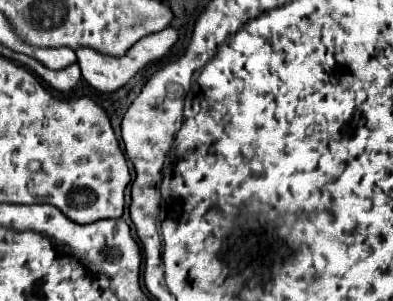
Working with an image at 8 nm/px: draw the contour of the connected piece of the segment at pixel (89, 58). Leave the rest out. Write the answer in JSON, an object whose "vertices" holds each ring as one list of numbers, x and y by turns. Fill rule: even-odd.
{"vertices":[[167,27,167,29,163,29,161,33,153,33,153,35,147,35,145,39,141,39,141,41,137,41,137,43,127,51,127,55,123,55,123,57,109,57,109,55,101,55,101,53,97,53,97,51,81,49,81,51,77,51,77,65,81,67,83,79,85,79,93,89,97,89,97,91,101,91,101,93,113,93,113,91,125,87,125,85,129,83,129,79,135,77,145,65,163,59,163,57,169,53,169,49,177,43,177,39,179,39,179,33,177,33,173,27]]}

